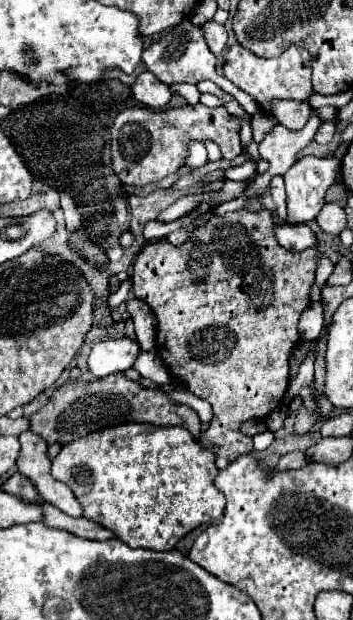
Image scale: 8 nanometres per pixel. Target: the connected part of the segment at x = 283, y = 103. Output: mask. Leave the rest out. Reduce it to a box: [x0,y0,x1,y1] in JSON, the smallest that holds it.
[269,100,311,130]

